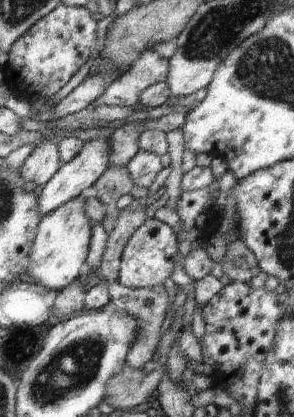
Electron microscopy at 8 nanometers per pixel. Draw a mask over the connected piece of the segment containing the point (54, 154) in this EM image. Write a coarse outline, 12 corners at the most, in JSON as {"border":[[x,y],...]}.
{"border":[[41,143],[19,171],[45,187],[63,167],[59,145]]}

